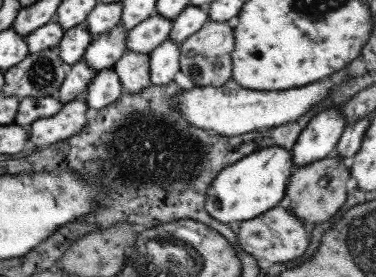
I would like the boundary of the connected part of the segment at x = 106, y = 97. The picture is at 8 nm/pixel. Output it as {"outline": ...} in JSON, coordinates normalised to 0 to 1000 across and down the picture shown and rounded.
{"outline":[[[295,249],[269,253],[231,307],[226,375],[231,390],[263,397],[316,354],[327,318],[309,264]]]}

